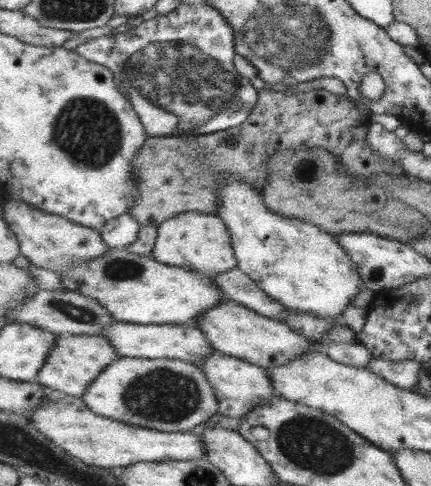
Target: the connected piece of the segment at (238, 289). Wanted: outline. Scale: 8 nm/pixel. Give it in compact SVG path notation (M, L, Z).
M238 266L214 276L218 279L218 286L226 294L226 298L242 303L259 314L269 318L286 322L289 308L282 302L269 296L246 272Z

